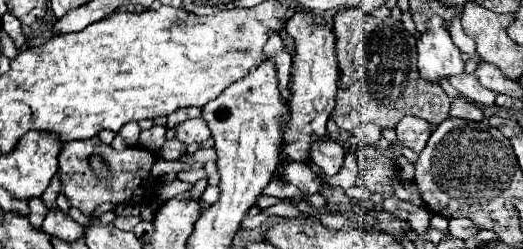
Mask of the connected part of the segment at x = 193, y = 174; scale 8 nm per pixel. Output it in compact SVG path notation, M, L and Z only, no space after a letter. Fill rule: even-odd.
M188 169L188 171L180 171L178 173L178 179L180 181L188 181L188 183L196 183L198 179L204 179L204 177L208 177L204 169Z

